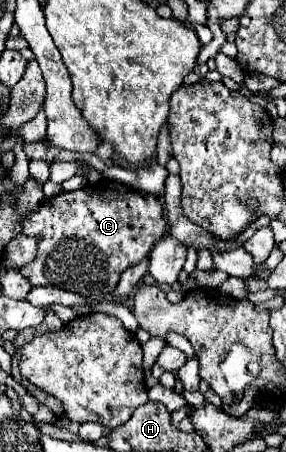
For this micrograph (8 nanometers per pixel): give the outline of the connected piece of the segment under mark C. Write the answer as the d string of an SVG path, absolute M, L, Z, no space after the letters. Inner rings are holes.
M109 179L99 181L97 187L63 191L47 199L21 225L27 237L37 239L37 257L19 273L35 287L53 285L95 301L109 299L121 273L141 263L167 229L163 207L155 195L143 195ZM67 243L77 243L77 247ZM79 245L85 245L85 249L79 249Z

